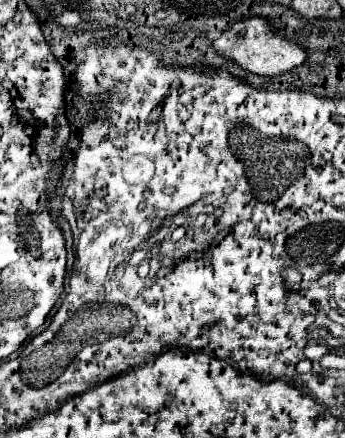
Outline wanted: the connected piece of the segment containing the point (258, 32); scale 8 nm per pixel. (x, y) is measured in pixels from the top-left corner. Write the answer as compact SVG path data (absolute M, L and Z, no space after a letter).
M248 18L248 20L236 22L228 30L224 30L218 40L214 40L214 50L220 56L236 62L236 66L240 66L242 70L256 74L256 76L268 76L268 78L280 76L280 74L288 72L290 68L300 66L308 56L304 52L304 48L300 48L298 44L292 44L292 42L276 36L268 28L268 22L262 18Z

